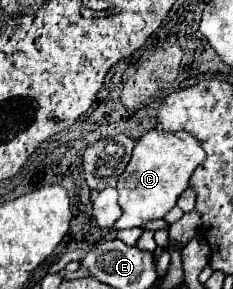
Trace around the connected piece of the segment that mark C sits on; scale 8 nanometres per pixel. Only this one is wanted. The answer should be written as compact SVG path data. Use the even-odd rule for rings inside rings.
M149 130L143 134L133 148L131 160L125 172L117 180L119 204L123 216L117 220L115 228L133 228L143 226L149 220L163 218L177 204L179 194L189 186L189 178L195 168L205 160L205 152L195 136L189 132L159 132Z

